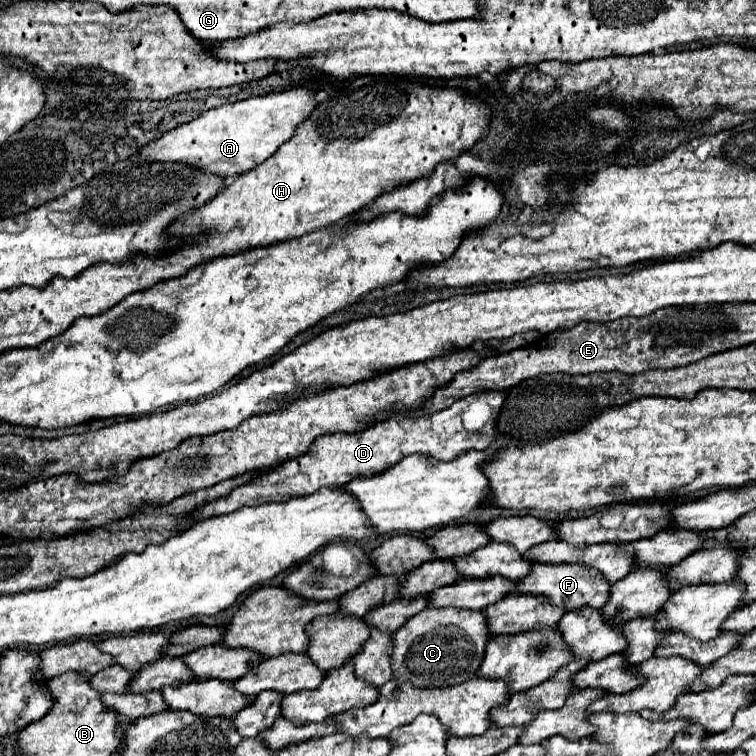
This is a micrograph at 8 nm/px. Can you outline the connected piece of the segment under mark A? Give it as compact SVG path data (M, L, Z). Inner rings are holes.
M289 89L283 93L271 93L265 97L249 97L231 105L209 109L197 119L179 125L159 139L139 147L137 161L133 165L153 163L183 163L203 173L213 173L221 179L229 179L251 171L261 161L271 157L279 145L283 145L295 131L295 127L313 111L315 91Z

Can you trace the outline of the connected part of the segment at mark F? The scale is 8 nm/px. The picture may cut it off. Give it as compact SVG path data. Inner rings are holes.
M533 565L531 573L517 583L517 593L533 593L545 595L549 601L563 609L579 609L579 607L595 607L601 609L605 601L609 601L611 585L597 573L597 569L589 569L587 565Z

